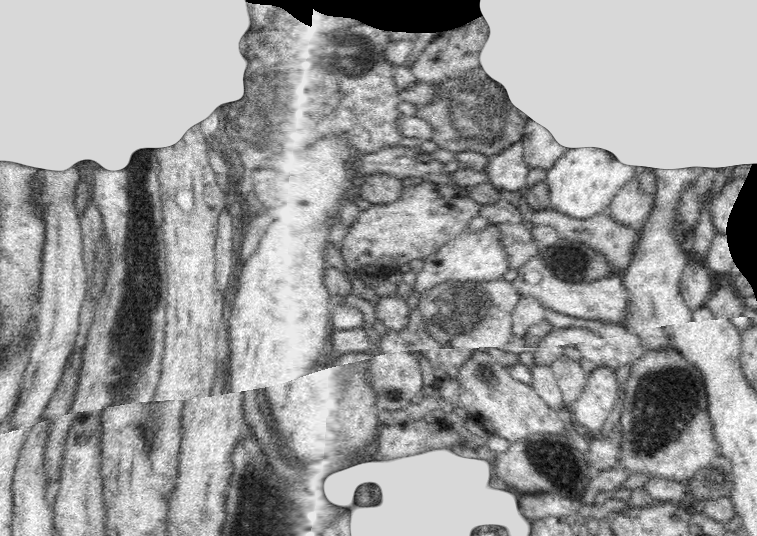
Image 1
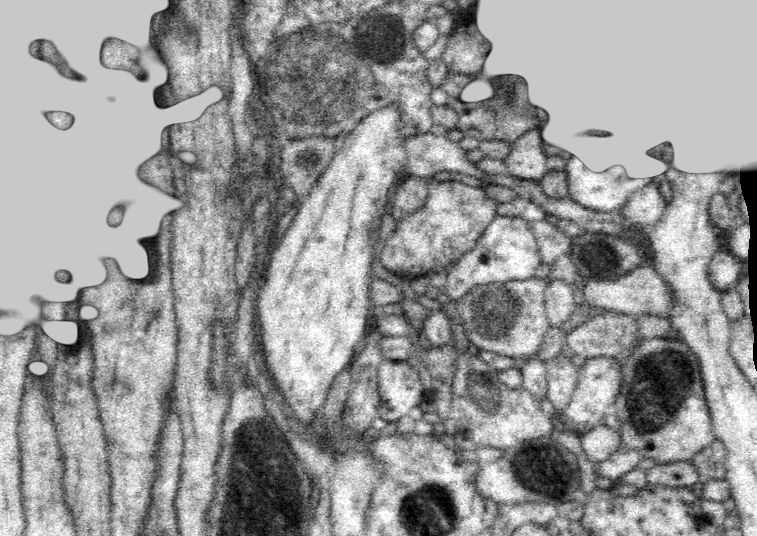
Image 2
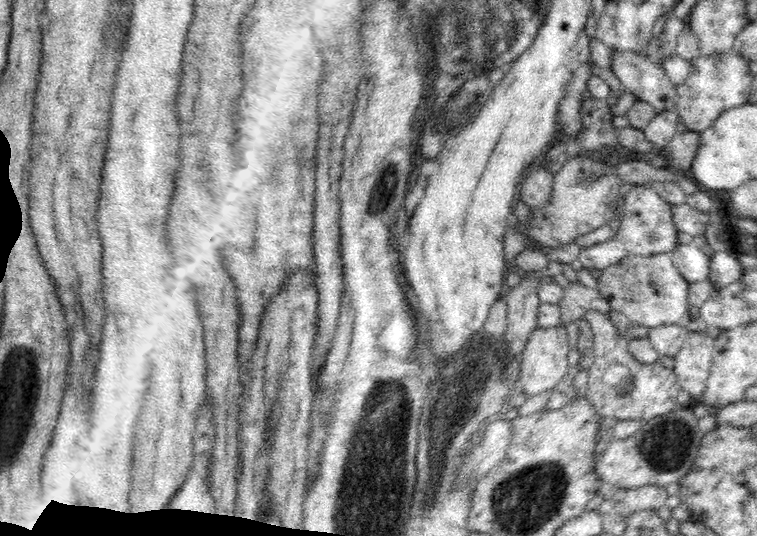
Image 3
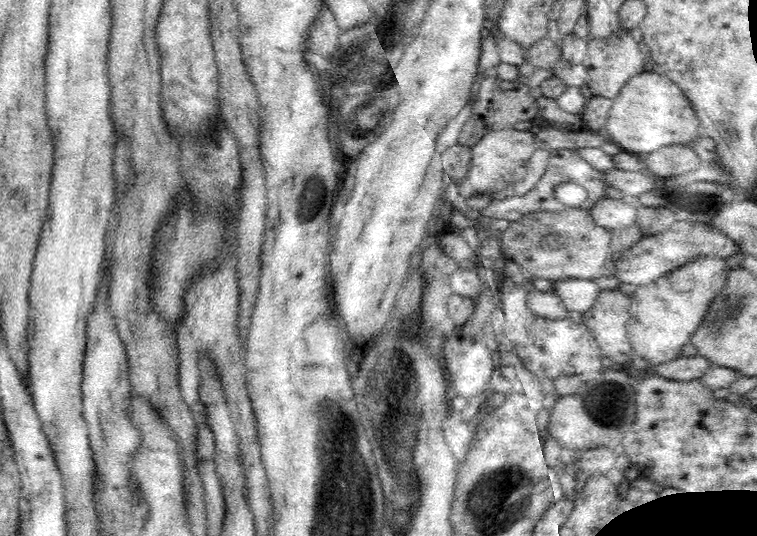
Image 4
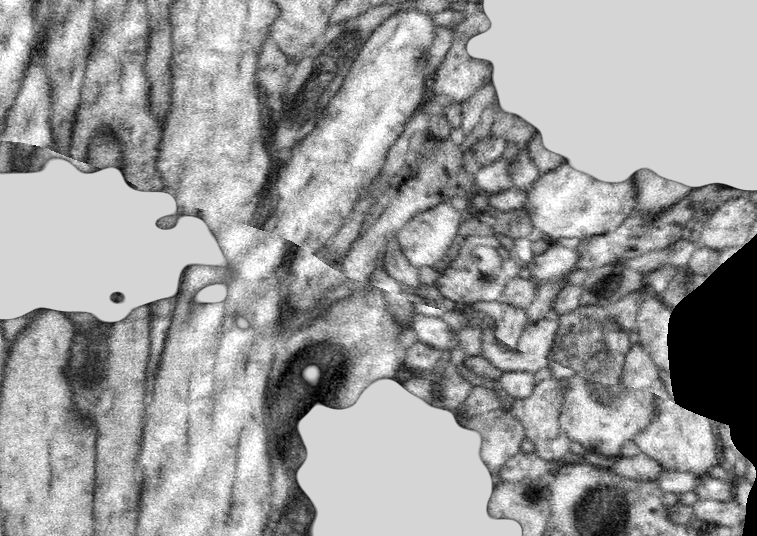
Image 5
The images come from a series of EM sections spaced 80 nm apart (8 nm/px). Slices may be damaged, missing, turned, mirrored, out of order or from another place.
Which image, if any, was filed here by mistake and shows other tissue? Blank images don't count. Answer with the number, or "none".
none

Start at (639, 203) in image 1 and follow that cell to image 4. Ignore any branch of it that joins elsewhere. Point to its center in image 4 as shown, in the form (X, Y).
(678, 160)

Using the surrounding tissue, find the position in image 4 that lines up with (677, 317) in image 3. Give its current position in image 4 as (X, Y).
(592, 273)

